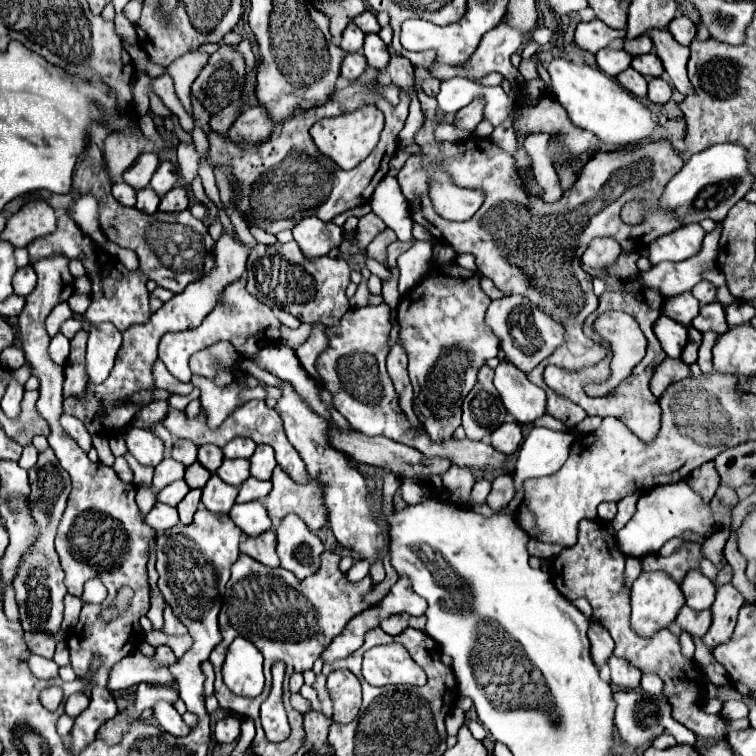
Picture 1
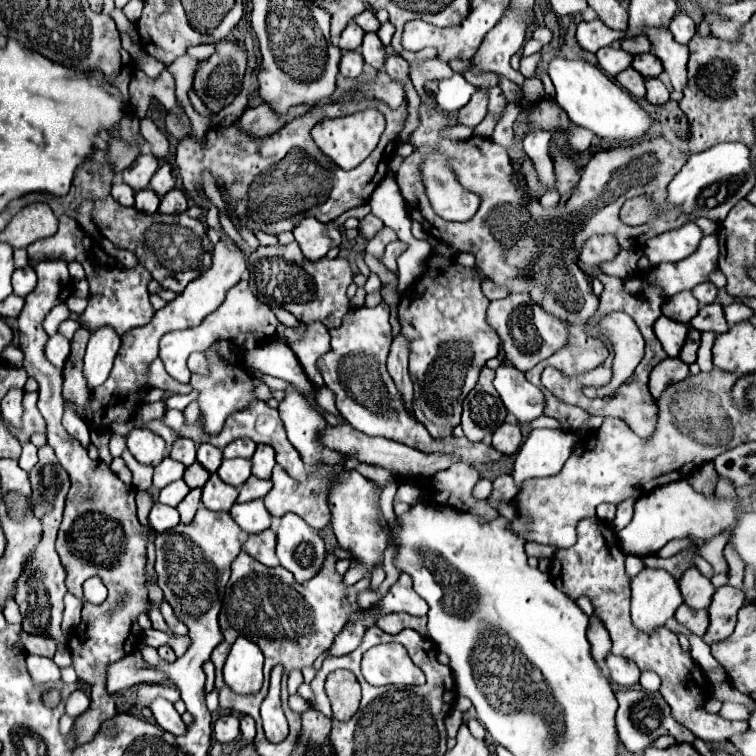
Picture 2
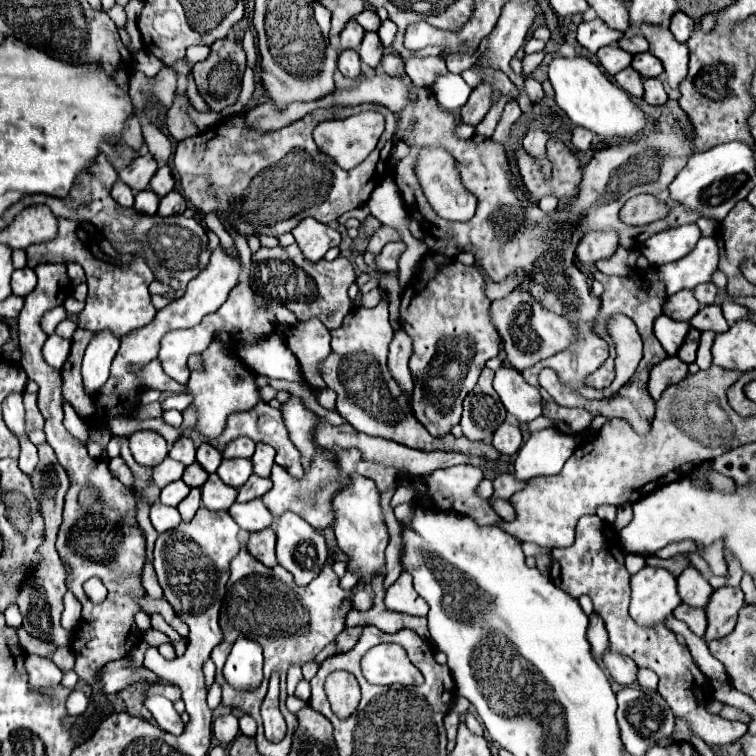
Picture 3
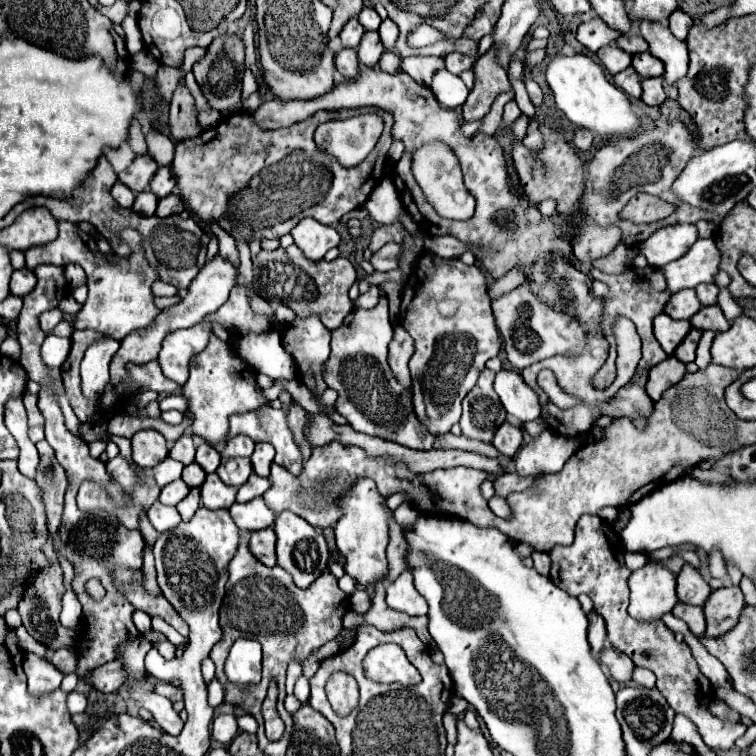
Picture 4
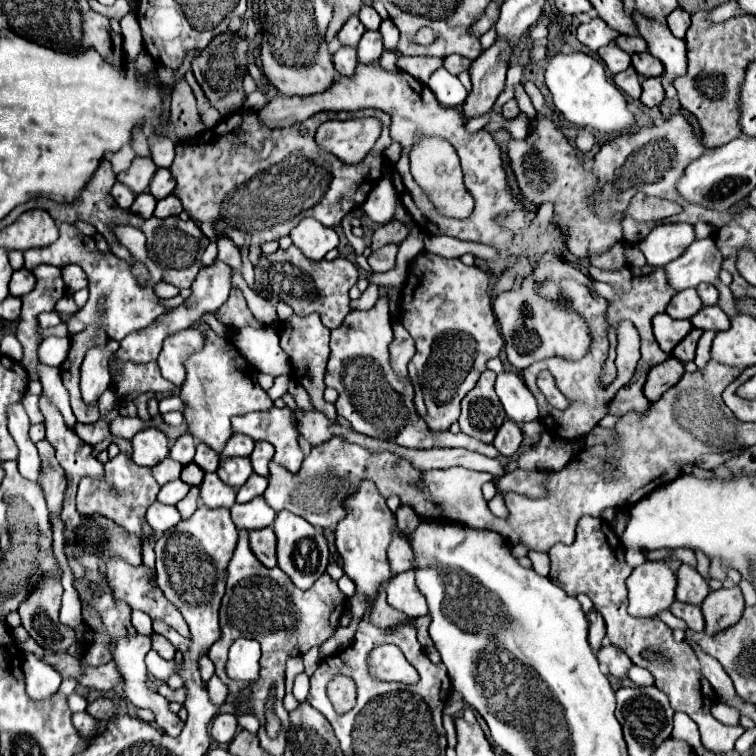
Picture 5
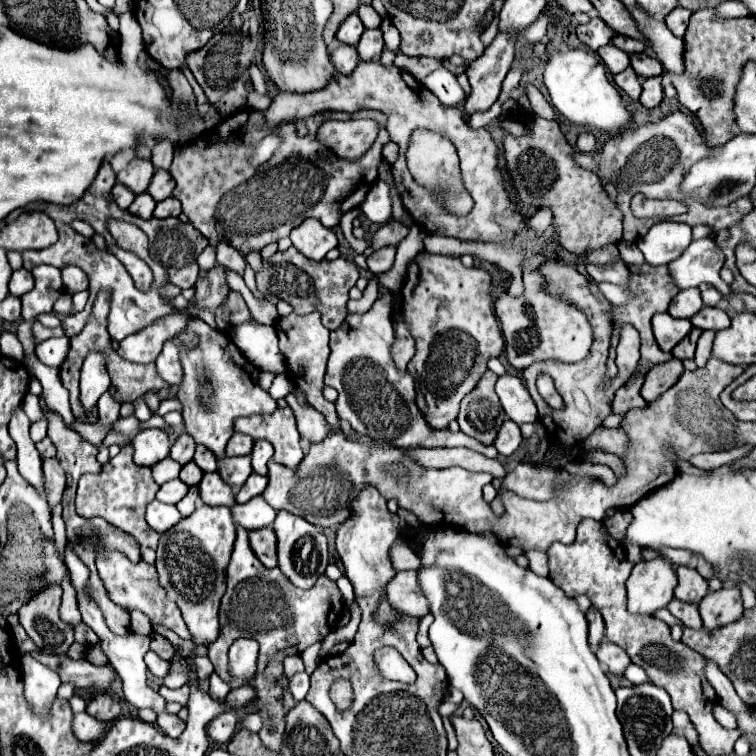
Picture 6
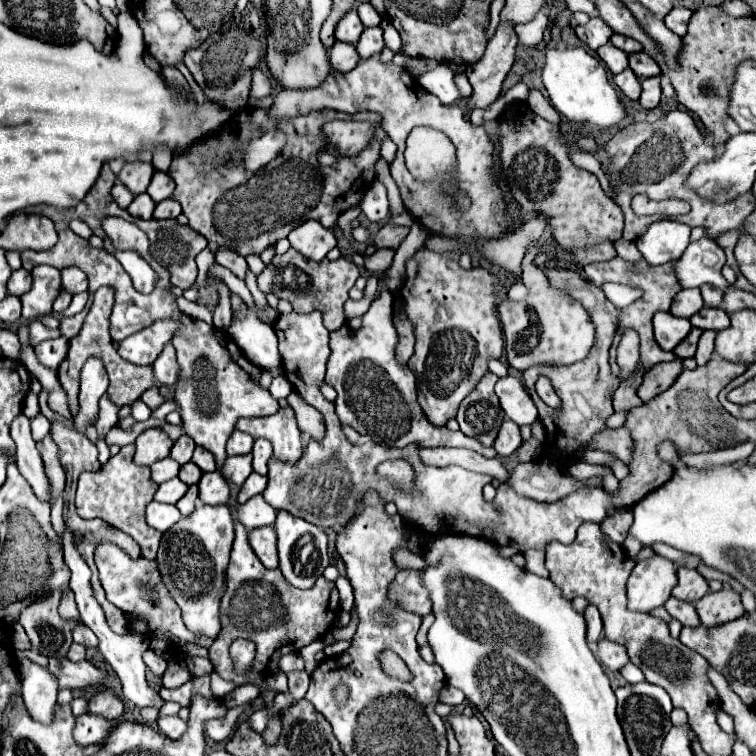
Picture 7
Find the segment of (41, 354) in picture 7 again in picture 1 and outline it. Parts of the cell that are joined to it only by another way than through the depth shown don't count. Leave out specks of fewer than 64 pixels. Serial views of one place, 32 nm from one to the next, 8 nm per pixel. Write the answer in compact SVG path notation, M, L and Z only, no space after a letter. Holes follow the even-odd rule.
M56 334L56 336L52 338L52 342L50 342L50 348L48 348L50 358L52 358L56 364L60 364L60 366L66 362L68 350L70 350L70 342L68 342L68 338L66 338L64 334Z

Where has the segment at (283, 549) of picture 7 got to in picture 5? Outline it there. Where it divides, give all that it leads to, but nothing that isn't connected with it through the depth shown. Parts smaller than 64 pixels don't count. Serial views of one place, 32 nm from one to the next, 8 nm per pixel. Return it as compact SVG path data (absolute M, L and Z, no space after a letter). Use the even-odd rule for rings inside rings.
M278 512L272 528L278 538L278 548L276 548L278 566L292 578L292 582L298 588L308 590L320 578L320 574L326 572L326 564L328 564L328 544L322 530L314 528L304 518L292 512Z

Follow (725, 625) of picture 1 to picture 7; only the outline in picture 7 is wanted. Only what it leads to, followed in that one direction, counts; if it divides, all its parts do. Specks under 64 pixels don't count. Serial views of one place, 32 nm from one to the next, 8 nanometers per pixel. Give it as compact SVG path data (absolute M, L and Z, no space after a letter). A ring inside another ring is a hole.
M736 590L708 592L702 600L696 602L696 610L702 624L708 628L732 622L744 614L740 594Z

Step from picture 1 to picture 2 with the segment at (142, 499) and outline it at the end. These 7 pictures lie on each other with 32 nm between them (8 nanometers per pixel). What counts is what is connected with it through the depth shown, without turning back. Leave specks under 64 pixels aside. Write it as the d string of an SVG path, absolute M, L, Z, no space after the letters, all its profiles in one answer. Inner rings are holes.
M137 491L136 504L138 504L138 520L142 522L143 526L150 528L150 525L148 524L148 515L150 508L152 508L152 504L154 504L154 500L152 500L150 492Z

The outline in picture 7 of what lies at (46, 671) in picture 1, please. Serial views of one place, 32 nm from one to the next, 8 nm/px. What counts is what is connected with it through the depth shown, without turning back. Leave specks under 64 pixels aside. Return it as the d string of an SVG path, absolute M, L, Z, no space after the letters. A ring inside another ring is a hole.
M28 658L20 662L20 676L22 676L22 696L32 718L40 722L52 722L58 678L50 670Z

